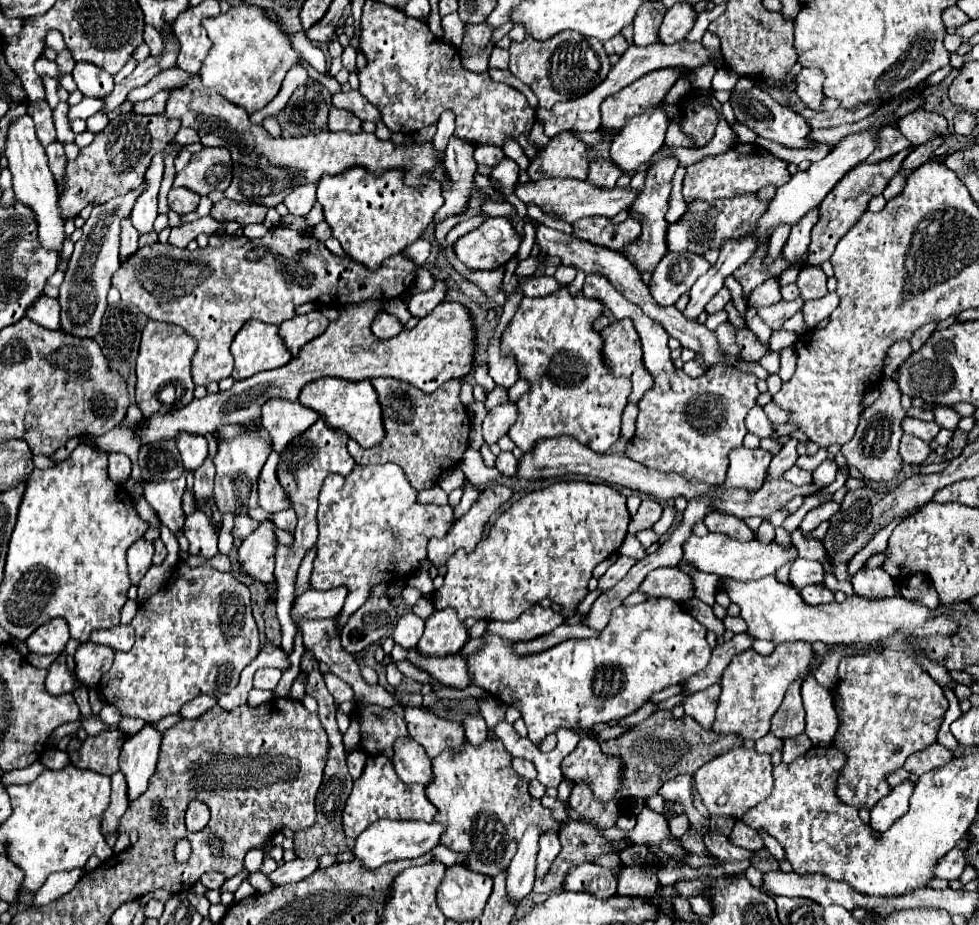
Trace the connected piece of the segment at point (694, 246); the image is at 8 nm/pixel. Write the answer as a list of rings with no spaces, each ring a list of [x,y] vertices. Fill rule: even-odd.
[[[749,193],[747,197],[731,197],[731,201],[715,201],[715,205],[707,205],[707,201],[693,201],[687,205],[685,215],[677,223],[669,225],[667,251],[689,251],[705,255],[709,249],[721,249],[723,241],[755,233],[759,217],[767,211],[767,205],[769,201],[757,199],[757,193]]]

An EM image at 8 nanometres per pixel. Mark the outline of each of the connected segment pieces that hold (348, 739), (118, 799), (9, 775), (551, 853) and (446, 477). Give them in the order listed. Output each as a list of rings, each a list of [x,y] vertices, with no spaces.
[[[351,715],[351,719],[353,719],[353,721],[351,721],[351,725],[349,725],[347,733],[343,735],[343,743],[347,745],[347,747],[345,747],[347,751],[351,751],[351,749],[359,743],[359,739],[361,739],[361,737],[359,737],[359,723],[355,721],[357,717],[355,717],[355,715]]]
[[[113,773],[111,775],[111,783],[113,783],[113,789],[111,789],[111,803],[109,807],[105,809],[103,813],[103,837],[107,835],[117,835],[117,827],[119,827],[119,821],[127,809],[127,785],[125,785],[125,777],[123,773]]]
[[[35,761],[31,767],[25,767],[25,769],[13,769],[13,771],[3,773],[3,775],[1,775],[1,781],[3,781],[5,787],[11,785],[11,783],[29,783],[29,781],[33,781],[43,769],[45,769],[45,767],[43,767],[39,761]]]
[[[549,831],[539,839],[539,857],[537,857],[537,877],[543,877],[551,867],[551,861],[561,851],[558,834]]]
[[[448,469],[439,478],[439,487],[451,493],[453,489],[463,487],[463,481],[465,481],[465,475],[461,473],[461,469]]]

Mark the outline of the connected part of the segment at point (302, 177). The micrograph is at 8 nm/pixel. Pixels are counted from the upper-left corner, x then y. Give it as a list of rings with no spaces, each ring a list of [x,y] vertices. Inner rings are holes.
[[[193,77],[183,89],[173,89],[171,97],[167,101],[167,109],[165,115],[169,119],[179,119],[183,123],[183,127],[191,127],[201,135],[201,143],[207,147],[227,147],[231,151],[233,157],[233,181],[229,185],[229,189],[225,191],[225,197],[231,201],[245,201],[245,203],[257,203],[257,205],[265,205],[265,207],[275,207],[277,203],[281,203],[287,193],[295,187],[295,185],[305,185],[305,183],[313,183],[317,185],[319,179],[323,175],[337,175],[345,169],[351,167],[365,167],[375,175],[385,173],[387,169],[393,167],[405,167],[405,181],[409,185],[419,185],[421,179],[419,177],[427,177],[431,179],[431,171],[435,169],[437,161],[437,151],[433,149],[431,143],[425,145],[411,145],[411,147],[395,147],[391,141],[381,141],[371,133],[331,133],[331,131],[319,131],[319,133],[311,133],[311,135],[303,135],[303,137],[279,137],[273,139],[261,125],[253,125],[249,121],[249,115],[245,109],[239,109],[239,105],[231,105],[227,99],[223,99],[219,93],[211,91],[209,87],[203,87],[199,77]]]

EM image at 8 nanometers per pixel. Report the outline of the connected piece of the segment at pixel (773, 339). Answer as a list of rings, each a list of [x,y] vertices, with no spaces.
[[[784,329],[773,331],[770,337],[770,347],[773,351],[779,351],[784,347],[794,345],[797,339],[799,337],[794,332]]]

